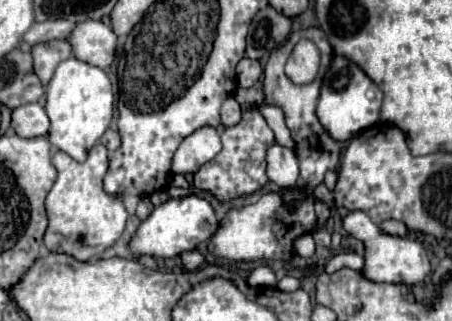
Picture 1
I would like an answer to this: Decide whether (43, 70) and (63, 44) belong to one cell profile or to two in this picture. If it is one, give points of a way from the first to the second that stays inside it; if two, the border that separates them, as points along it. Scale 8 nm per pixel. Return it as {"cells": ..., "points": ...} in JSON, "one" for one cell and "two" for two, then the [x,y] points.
{"cells":"one","points":[[52,53]]}

